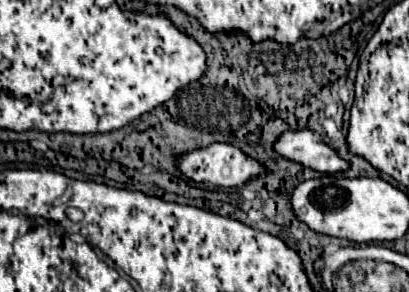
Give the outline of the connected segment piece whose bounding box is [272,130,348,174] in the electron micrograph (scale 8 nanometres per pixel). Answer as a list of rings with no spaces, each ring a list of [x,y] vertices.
[[[298,130],[298,132],[284,132],[276,138],[272,146],[282,158],[294,160],[302,164],[304,168],[322,172],[322,174],[334,174],[348,170],[348,162],[338,158],[338,154],[322,142],[314,132],[310,130]]]

